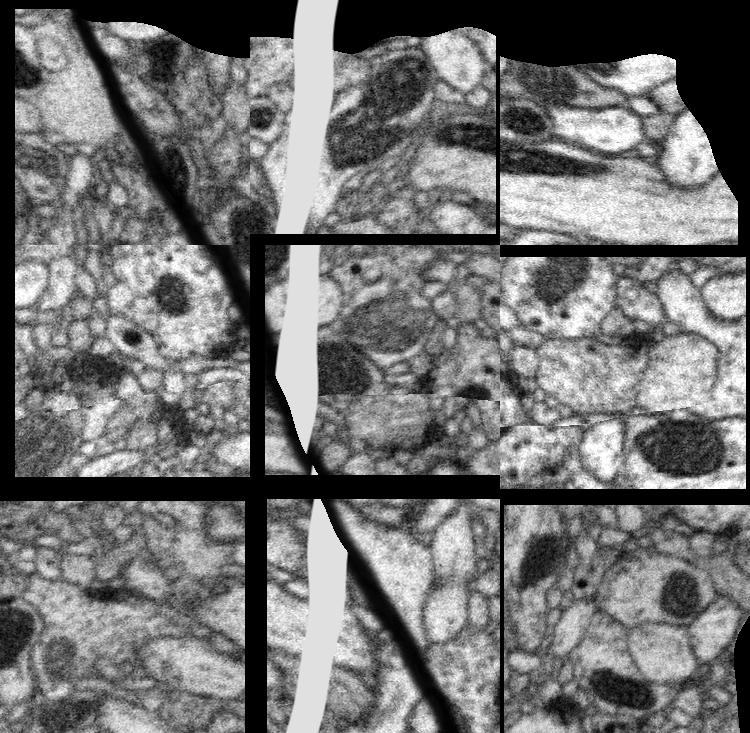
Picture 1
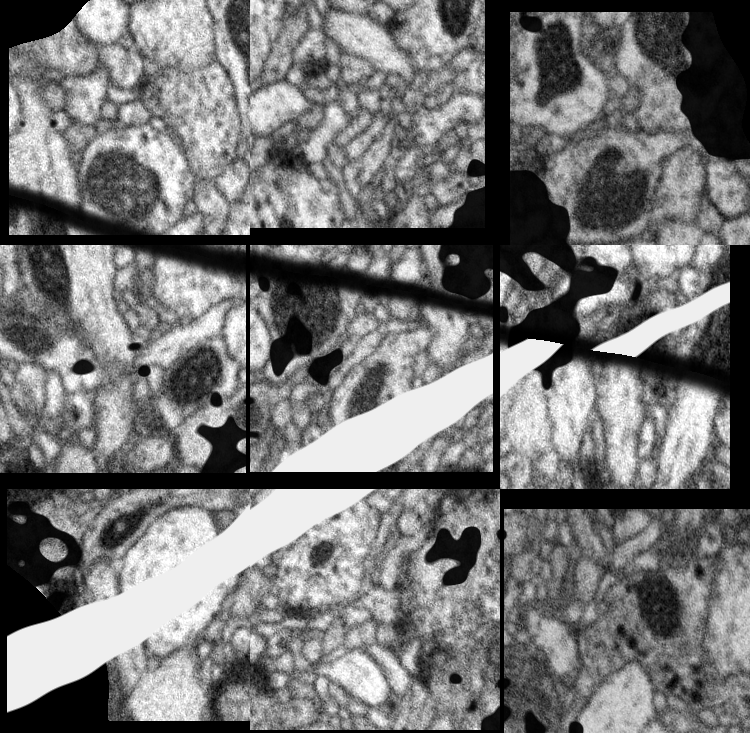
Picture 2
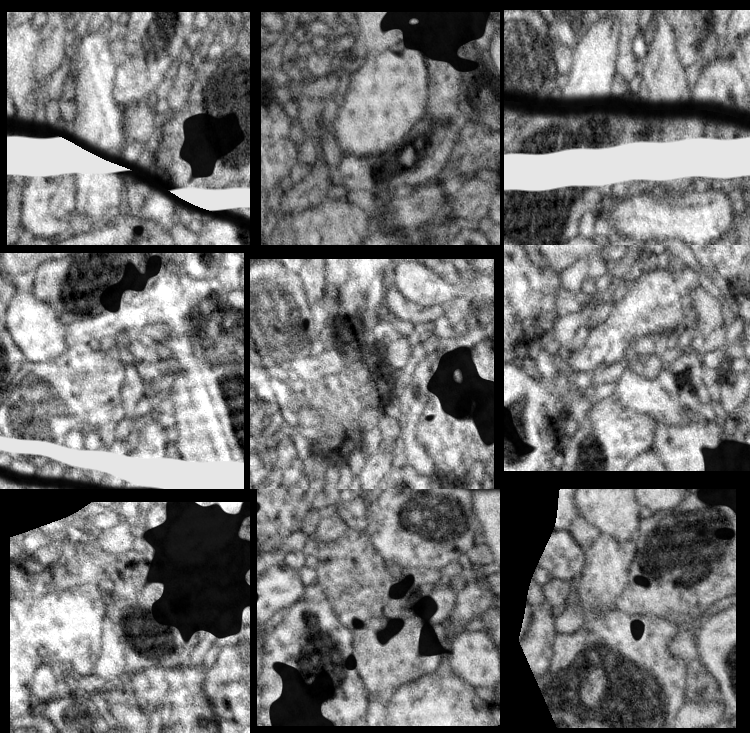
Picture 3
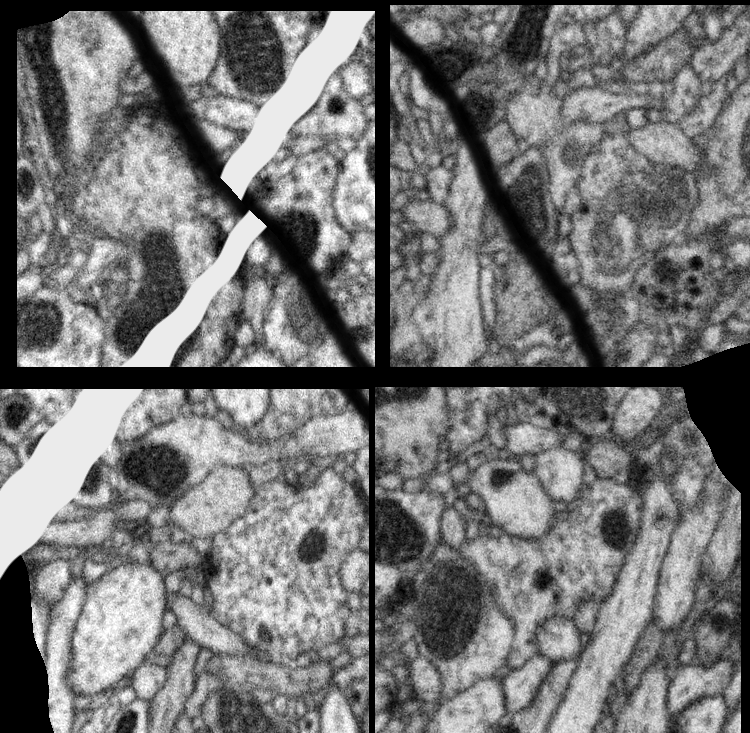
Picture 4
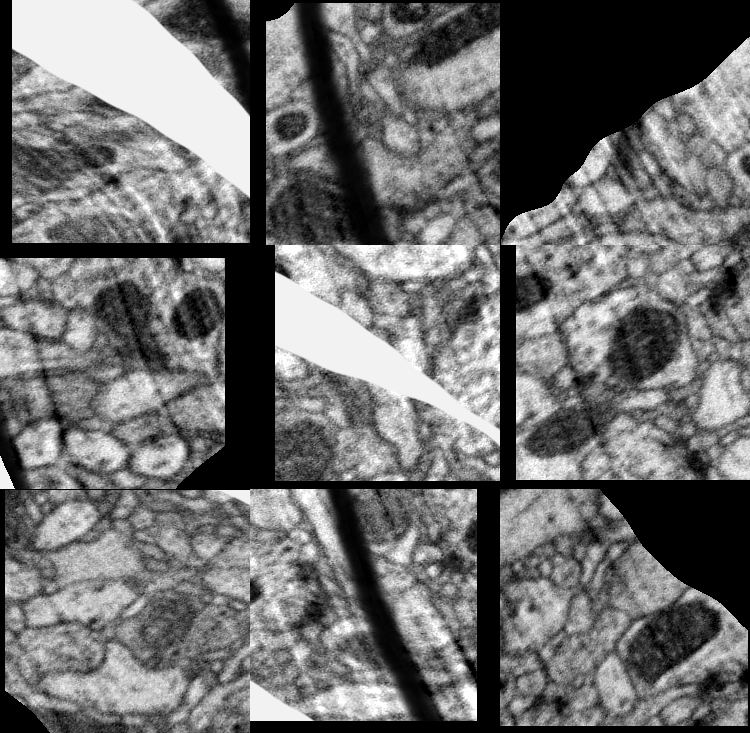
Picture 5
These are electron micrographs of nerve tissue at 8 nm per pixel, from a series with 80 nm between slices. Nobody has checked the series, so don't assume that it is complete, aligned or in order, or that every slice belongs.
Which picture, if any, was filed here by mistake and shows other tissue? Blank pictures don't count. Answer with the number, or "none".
none

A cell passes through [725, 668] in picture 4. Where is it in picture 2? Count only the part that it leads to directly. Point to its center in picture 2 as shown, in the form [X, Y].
[743, 234]

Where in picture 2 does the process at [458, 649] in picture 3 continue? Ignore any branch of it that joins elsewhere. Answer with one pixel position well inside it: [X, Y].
[104, 15]

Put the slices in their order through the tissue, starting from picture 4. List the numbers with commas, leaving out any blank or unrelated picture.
4, 5, 1, 3, 2

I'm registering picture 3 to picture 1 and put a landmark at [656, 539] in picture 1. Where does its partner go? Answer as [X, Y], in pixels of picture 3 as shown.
[732, 432]

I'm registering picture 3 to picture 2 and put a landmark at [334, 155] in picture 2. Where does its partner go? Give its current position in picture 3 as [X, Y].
[698, 290]

